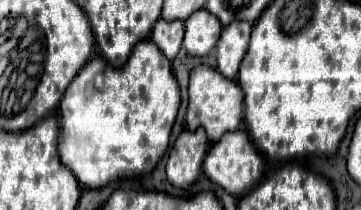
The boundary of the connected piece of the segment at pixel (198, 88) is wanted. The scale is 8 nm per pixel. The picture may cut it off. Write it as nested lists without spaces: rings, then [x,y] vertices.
[[[205,64],[195,66],[191,70],[191,76],[189,76],[189,106],[187,106],[187,116],[185,116],[189,130],[203,126],[205,132],[209,134],[209,140],[217,142],[217,138],[221,138],[221,134],[225,134],[227,130],[239,128],[241,112],[243,112],[243,90],[235,80],[225,78],[221,72],[217,72],[211,66],[205,66]]]

